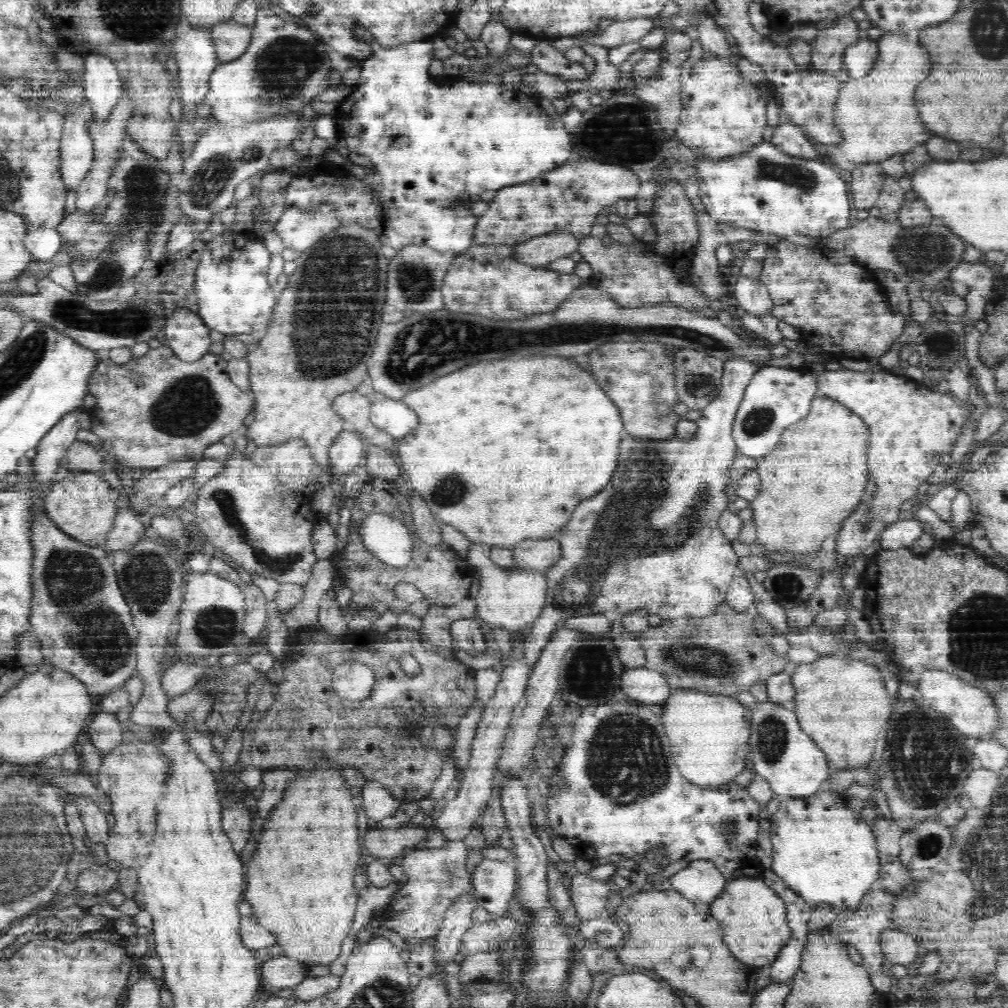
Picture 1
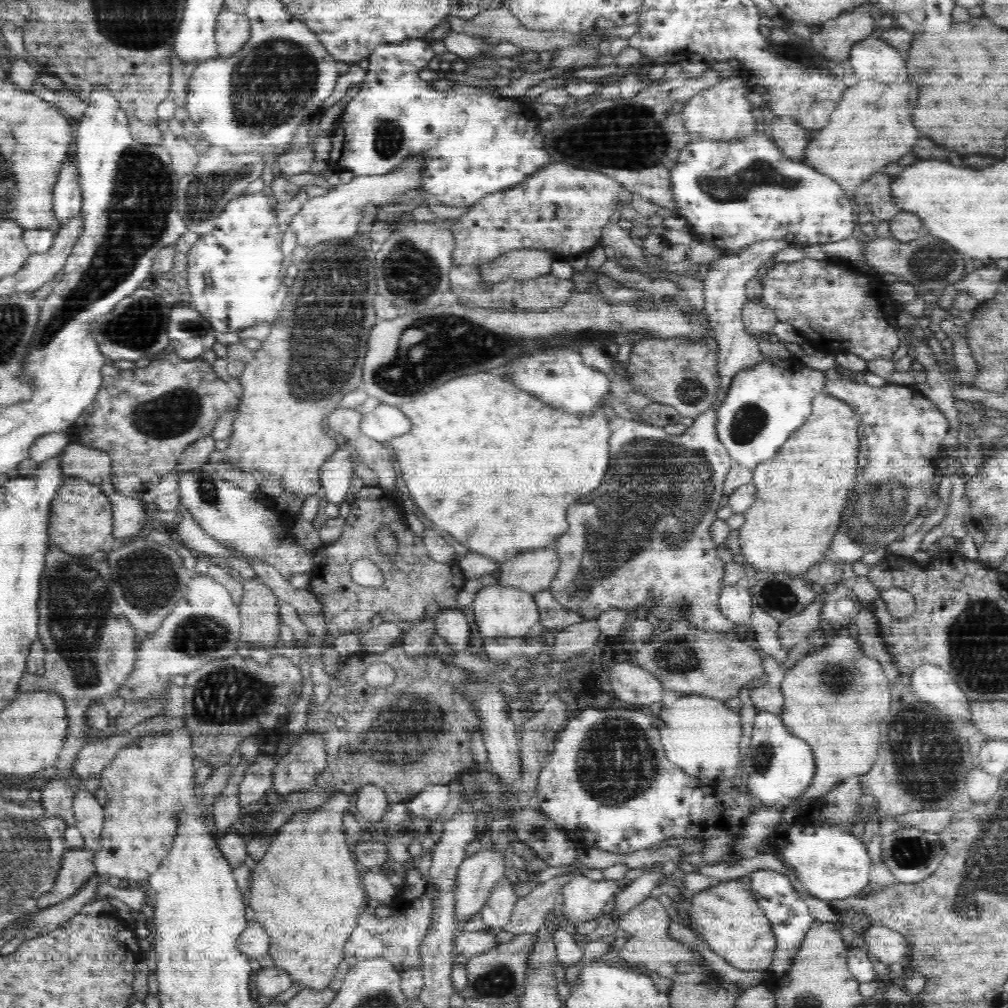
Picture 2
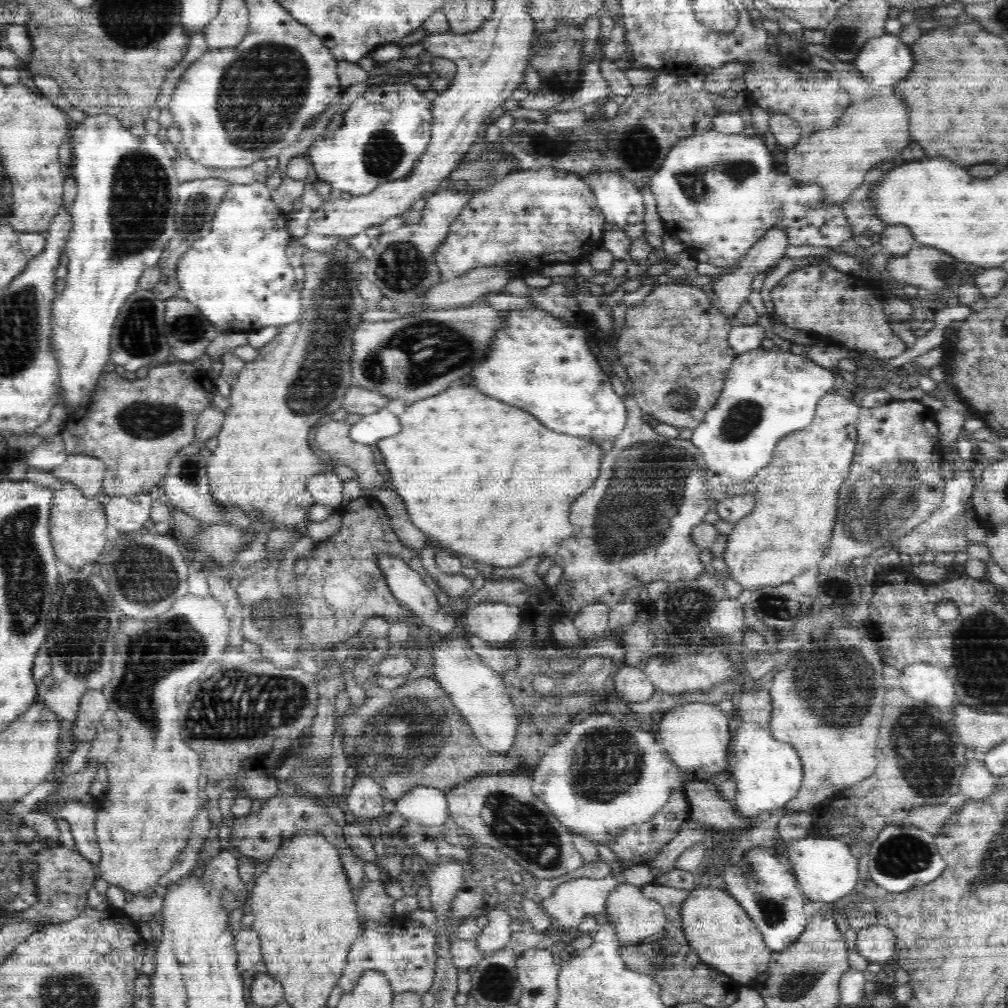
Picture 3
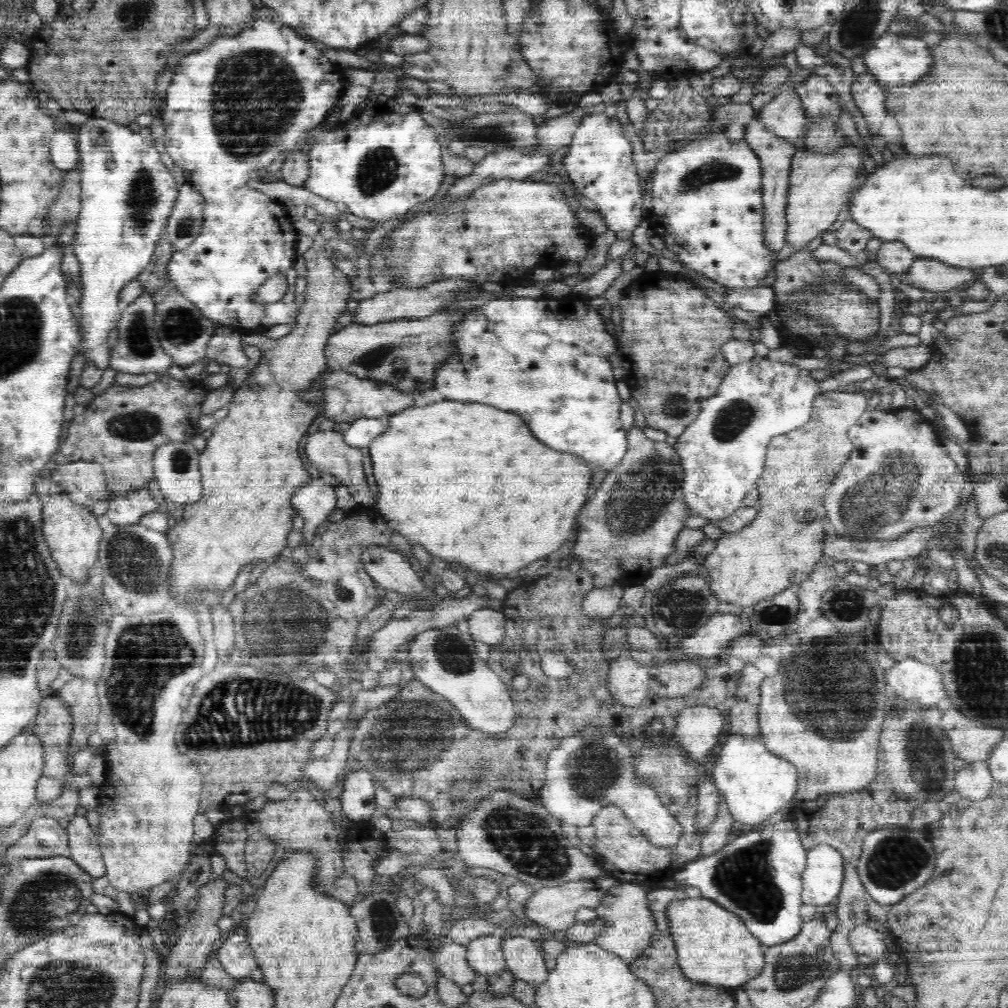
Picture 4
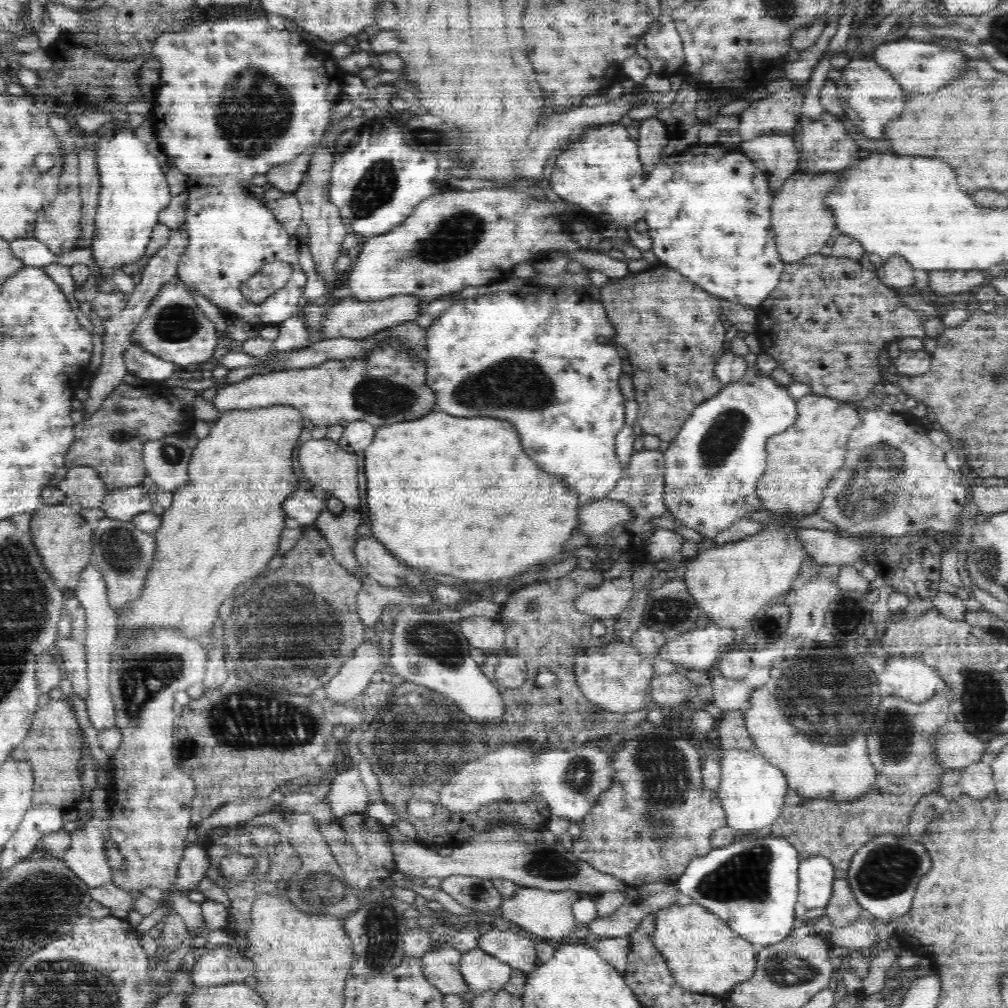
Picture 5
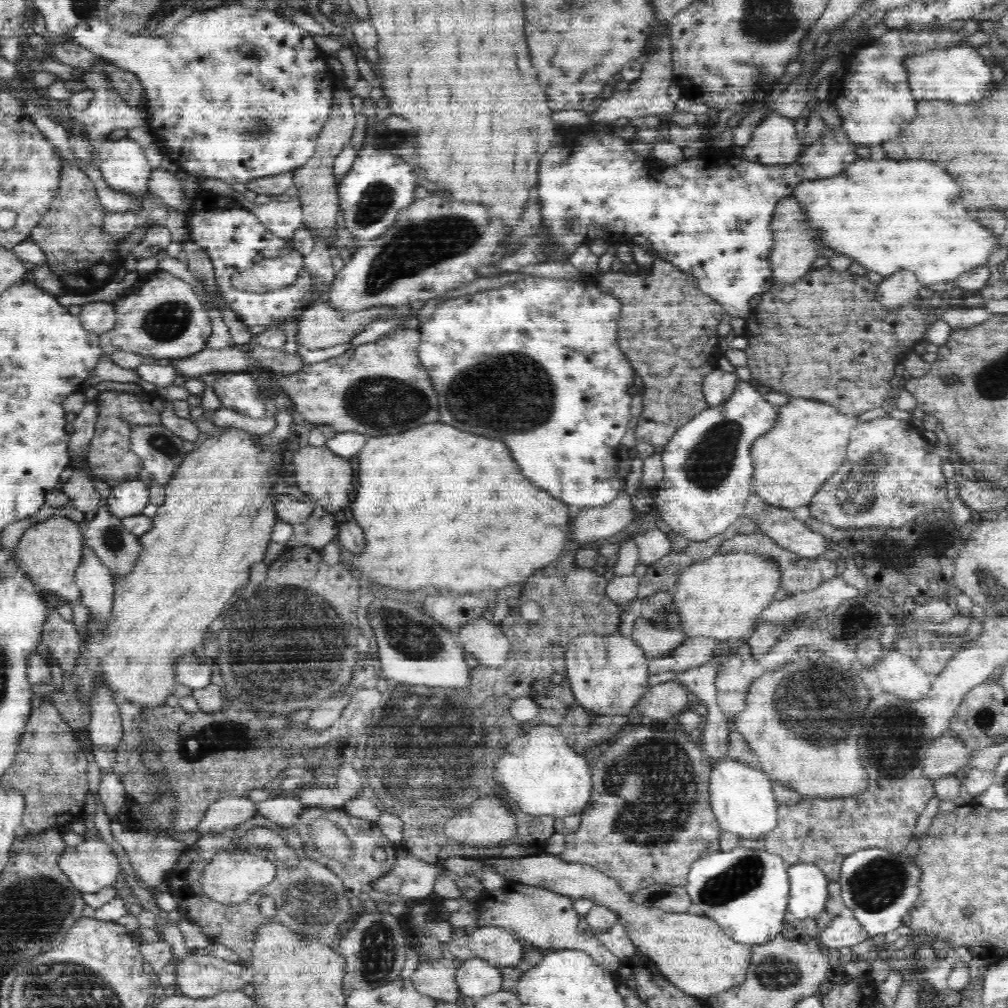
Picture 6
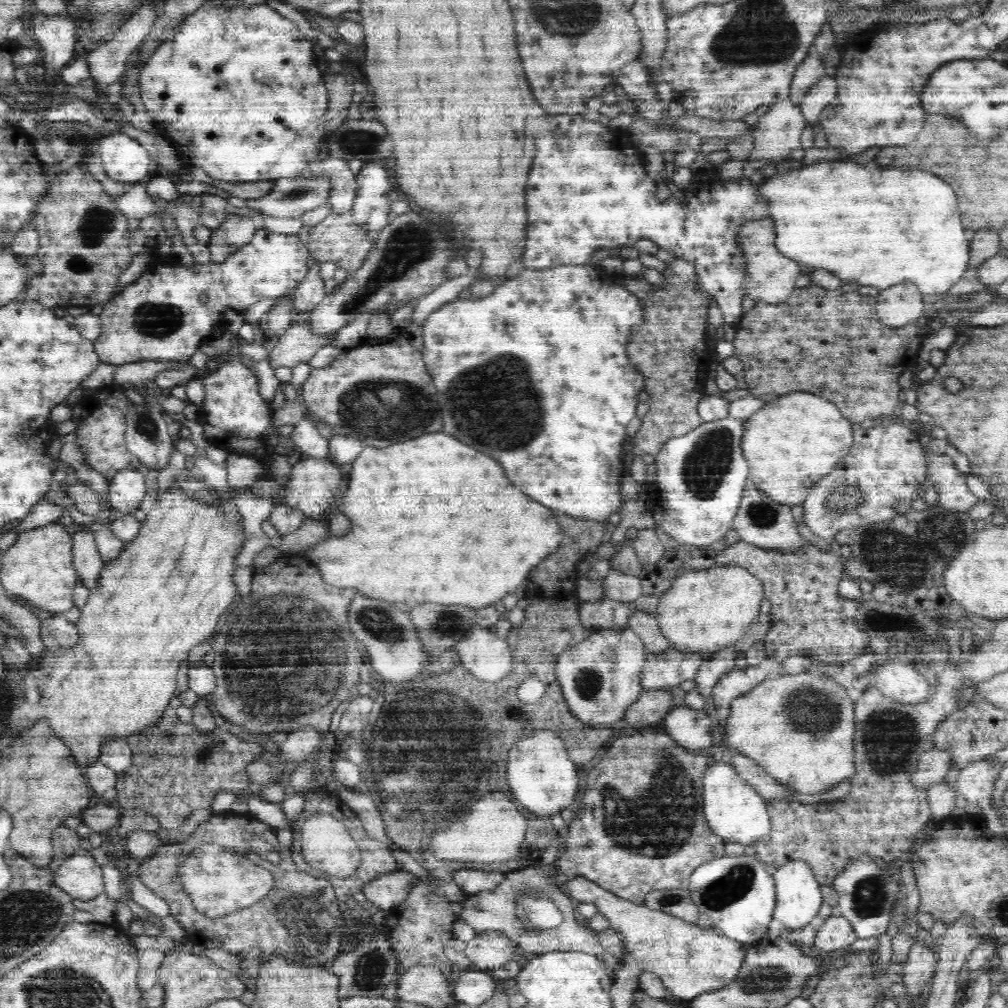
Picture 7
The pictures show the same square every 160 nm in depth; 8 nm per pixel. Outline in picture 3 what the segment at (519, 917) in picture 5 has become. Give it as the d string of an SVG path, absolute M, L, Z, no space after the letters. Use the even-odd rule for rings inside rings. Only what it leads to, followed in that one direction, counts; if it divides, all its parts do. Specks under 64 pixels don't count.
M623 872L612 873L610 876L598 878L598 880L582 876L582 878L571 879L565 883L560 883L550 897L540 899L539 901L544 907L544 910L554 918L556 925L561 925L566 930L577 930L584 916L598 915L602 917L610 893L616 890L618 886L626 883Z

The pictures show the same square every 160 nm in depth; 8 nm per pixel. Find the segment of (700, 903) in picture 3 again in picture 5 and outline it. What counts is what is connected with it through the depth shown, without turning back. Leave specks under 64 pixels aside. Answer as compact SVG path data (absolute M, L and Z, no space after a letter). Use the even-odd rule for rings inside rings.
M694 902L684 906L672 904L656 913L655 922L654 929L656 930L651 935L652 944L654 948L658 948L657 951L667 962L671 975L676 979L678 986L684 990L724 997L731 988L747 981L755 973L758 953L754 950L754 945L747 939L736 935L728 923L713 911L708 910L707 907Z

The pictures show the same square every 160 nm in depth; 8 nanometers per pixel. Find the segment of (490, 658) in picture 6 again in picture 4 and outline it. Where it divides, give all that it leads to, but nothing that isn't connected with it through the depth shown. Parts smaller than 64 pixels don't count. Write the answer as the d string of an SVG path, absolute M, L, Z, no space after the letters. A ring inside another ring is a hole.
M484 608L475 610L467 618L469 633L475 642L492 645L499 644L506 638L508 620L503 611Z

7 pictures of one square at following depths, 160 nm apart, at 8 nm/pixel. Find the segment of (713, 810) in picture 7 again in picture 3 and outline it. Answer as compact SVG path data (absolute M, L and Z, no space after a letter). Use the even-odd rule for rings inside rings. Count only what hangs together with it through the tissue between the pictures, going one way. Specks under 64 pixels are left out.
M740 722L735 726L732 742L736 760L731 773L728 773L725 779L734 781L736 785L733 803L741 816L761 817L764 813L784 807L799 794L804 778L802 759L790 744L776 742L770 728L762 728L752 722Z

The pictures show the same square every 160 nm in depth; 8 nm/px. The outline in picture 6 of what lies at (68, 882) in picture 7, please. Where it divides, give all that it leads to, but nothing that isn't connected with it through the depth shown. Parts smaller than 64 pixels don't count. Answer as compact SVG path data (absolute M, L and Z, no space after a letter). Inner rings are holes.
M100 838L67 847L59 860L60 870L70 879L73 887L82 893L98 892L114 884L122 872L118 857Z

